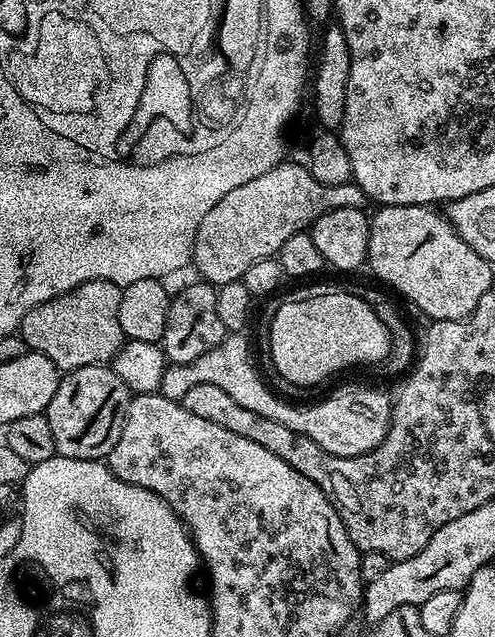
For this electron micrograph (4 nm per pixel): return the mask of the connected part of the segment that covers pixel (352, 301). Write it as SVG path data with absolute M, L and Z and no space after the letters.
M318 293L303 301L286 301L274 313L270 321L270 362L280 371L283 382L289 385L318 385L325 377L350 369L353 365L374 365L386 360L390 350L388 327L376 315L365 296L354 293Z

